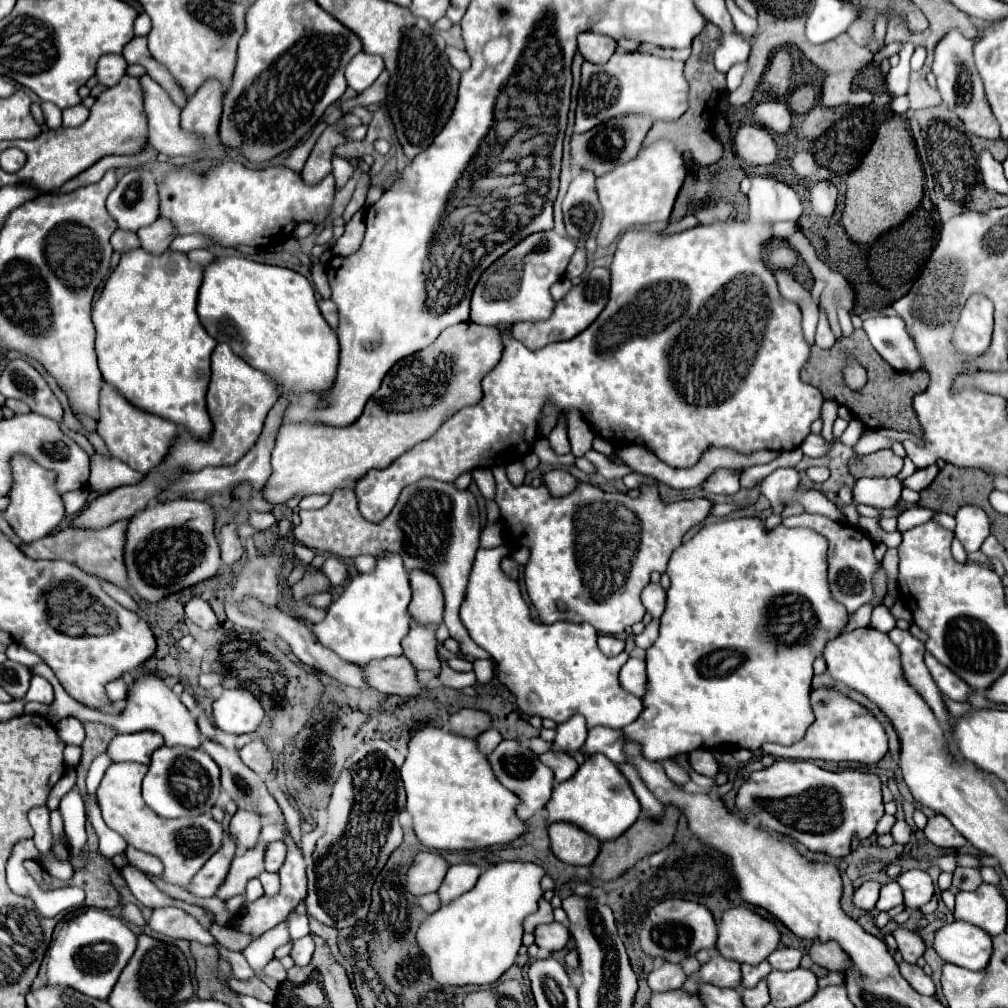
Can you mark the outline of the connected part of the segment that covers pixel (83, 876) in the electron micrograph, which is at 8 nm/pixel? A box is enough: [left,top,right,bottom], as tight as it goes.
[65,855,119,909]

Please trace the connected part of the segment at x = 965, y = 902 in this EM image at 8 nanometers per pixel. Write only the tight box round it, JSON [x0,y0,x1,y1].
[955,883,1007,937]

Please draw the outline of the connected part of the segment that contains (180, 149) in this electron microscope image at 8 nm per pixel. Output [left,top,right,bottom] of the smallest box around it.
[141,75,203,157]

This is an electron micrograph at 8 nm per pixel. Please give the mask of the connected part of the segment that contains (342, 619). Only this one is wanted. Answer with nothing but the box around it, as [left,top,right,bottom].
[311,553,411,667]

